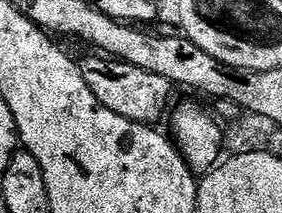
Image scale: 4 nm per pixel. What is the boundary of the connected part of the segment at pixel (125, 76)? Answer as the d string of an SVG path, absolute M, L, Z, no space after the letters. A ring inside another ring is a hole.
M102 54L94 55L96 56L90 56L86 61L83 59L80 67L84 74L84 82L88 82L88 90L92 90L92 94L96 94L98 101L108 106L108 110L120 114L120 118L148 125L153 125L158 122L154 120L167 115L171 107L170 91L172 91L168 78L160 74L148 74L148 70L140 70L140 66L125 64L122 60L107 58Z

